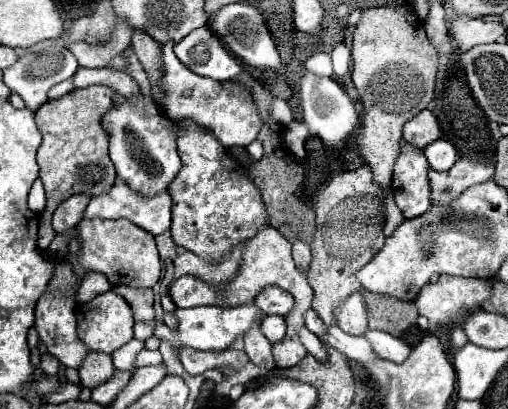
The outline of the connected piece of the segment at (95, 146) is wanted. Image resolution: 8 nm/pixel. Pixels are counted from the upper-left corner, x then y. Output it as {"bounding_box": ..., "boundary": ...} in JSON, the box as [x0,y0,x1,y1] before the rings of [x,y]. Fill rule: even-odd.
{"bounding_box":[36,84,116,250],"boundary":[[[96,84],[72,90],[62,98],[48,100],[36,110],[36,124],[42,134],[38,166],[46,190],[46,210],[41,214],[37,239],[38,247],[42,250],[46,250],[56,236],[51,219],[60,202],[80,192],[88,196],[104,194],[116,180],[116,170],[108,156],[108,134],[102,128],[102,116],[112,108],[112,104],[114,90],[110,86]]]}

